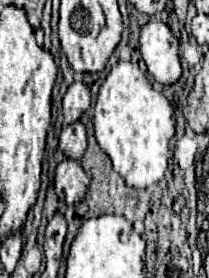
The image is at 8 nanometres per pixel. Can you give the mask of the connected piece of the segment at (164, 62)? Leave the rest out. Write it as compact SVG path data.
M151 19L139 29L139 51L143 55L149 75L157 83L169 85L181 77L177 49L179 41L175 39L167 23Z

